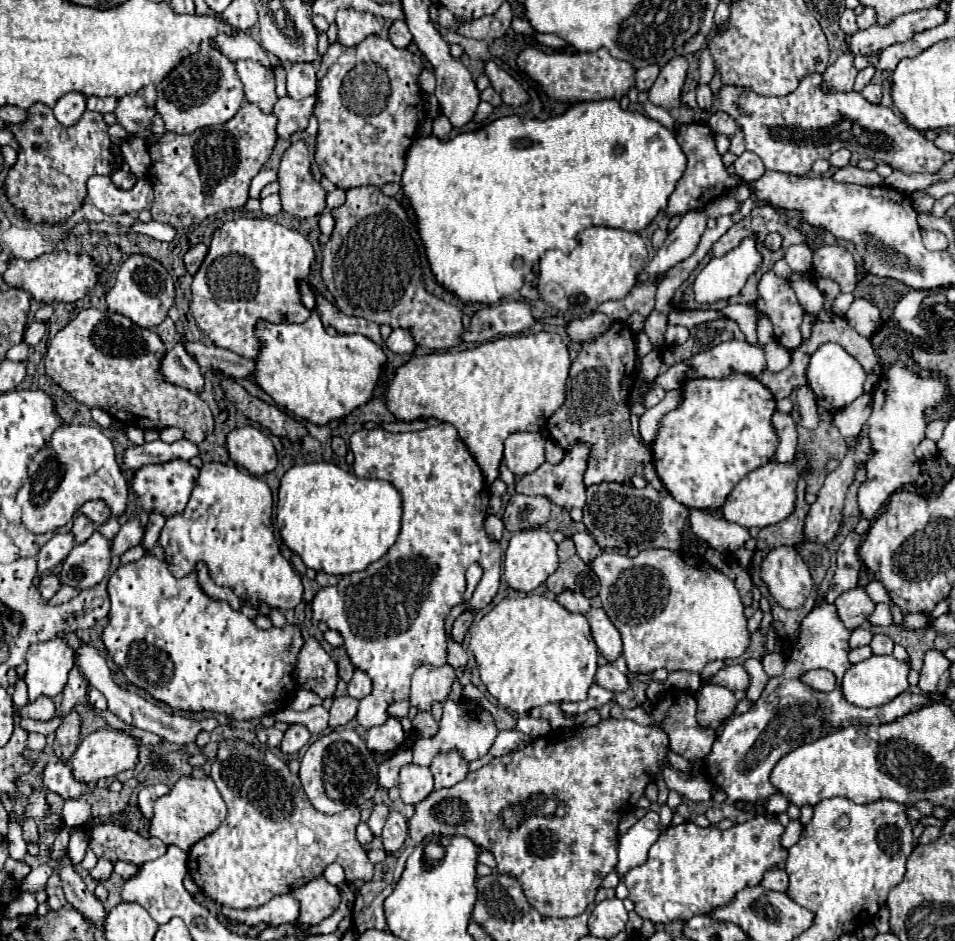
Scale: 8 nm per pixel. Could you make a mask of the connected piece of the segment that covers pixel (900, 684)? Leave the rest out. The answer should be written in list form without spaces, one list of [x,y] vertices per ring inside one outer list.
[[[872,656],[858,664],[852,664],[842,678],[842,694],[850,704],[862,708],[876,708],[890,702],[898,694],[908,690],[908,662],[898,662],[892,656]]]

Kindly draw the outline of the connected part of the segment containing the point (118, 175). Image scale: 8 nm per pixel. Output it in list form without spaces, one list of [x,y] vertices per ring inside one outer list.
[[[120,168],[120,170],[116,170],[116,172],[112,174],[114,186],[118,186],[118,188],[122,188],[122,190],[132,188],[132,186],[136,184],[136,180],[138,180],[138,178],[136,178],[128,168]]]

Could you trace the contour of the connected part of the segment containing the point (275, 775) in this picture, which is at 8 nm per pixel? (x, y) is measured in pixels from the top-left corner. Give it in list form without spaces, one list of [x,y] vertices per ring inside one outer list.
[[[226,740],[218,748],[218,756],[212,762],[210,778],[222,794],[228,816],[218,830],[204,836],[188,852],[188,874],[198,888],[214,902],[228,908],[258,908],[278,894],[292,892],[314,878],[320,878],[328,864],[336,862],[344,868],[346,880],[368,882],[374,874],[374,864],[368,860],[364,846],[356,840],[356,826],[360,822],[360,810],[356,806],[338,814],[320,814],[302,790],[300,778],[292,774],[282,758],[270,750],[260,750],[244,740]]]

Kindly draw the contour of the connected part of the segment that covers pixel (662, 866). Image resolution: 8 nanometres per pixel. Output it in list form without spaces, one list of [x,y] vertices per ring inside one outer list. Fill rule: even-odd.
[[[766,816],[734,824],[728,830],[700,828],[694,822],[668,826],[652,844],[648,862],[626,874],[628,898],[634,902],[636,914],[654,924],[688,921],[696,914],[710,914],[732,902],[736,892],[758,886],[770,868],[784,868],[788,850],[780,844],[782,832],[784,826]]]

